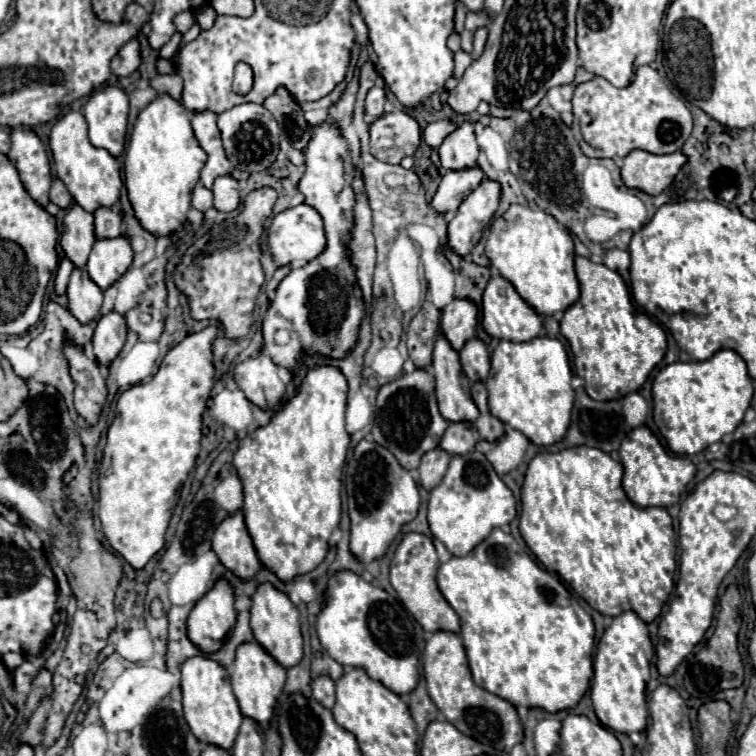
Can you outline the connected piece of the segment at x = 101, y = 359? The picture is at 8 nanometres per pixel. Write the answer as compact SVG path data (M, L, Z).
M110 312L98 320L92 346L94 356L100 366L110 366L114 358L120 354L126 342L126 322L118 312Z

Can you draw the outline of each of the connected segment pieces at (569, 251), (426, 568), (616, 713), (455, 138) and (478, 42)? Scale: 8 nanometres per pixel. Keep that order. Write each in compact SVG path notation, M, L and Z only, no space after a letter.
M512 204L492 222L484 254L490 264L498 268L500 274L514 286L522 300L526 300L526 304L530 304L540 316L562 312L580 296L578 278L574 272L576 254L572 236L554 220L554 216L538 208Z
M414 532L404 534L402 542L398 544L398 548L394 552L392 564L390 564L390 584L396 590L402 604L406 606L406 610L416 618L416 622L426 632L446 630L446 632L460 634L460 618L454 612L454 608L450 608L446 598L440 594L438 584L436 584L438 566L440 566L440 562L438 562L432 538L428 538L424 534L414 534Z
M624 612L612 620L612 626L604 632L598 642L594 658L594 682L592 682L592 704L598 720L622 734L642 732L648 726L646 708L646 686L650 678L651 659L655 651L648 626L634 612Z
M462 122L458 130L446 136L440 146L440 164L446 170L464 170L474 168L478 160L478 144L474 138L474 126L470 122Z
M478 28L476 34L474 34L474 50L472 50L472 56L478 58L484 50L484 44L486 44L486 36L488 36L488 30L486 28Z

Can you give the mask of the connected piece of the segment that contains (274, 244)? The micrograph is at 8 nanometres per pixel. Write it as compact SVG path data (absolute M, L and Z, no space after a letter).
M298 204L294 208L288 208L288 210L280 212L280 214L276 214L272 224L270 224L270 230L268 230L268 244L270 244L270 250L272 250L278 266L310 262L326 246L324 224L322 224L320 214L308 204Z

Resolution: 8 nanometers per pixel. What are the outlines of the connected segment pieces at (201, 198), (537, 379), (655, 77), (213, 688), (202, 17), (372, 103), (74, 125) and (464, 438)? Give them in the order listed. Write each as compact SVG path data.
M198 182L196 188L194 188L194 192L192 192L192 208L204 212L204 210L212 208L212 202L214 202L214 194L212 194L212 190L204 188L204 186Z
M538 336L530 342L502 340L492 354L488 380L488 404L498 420L522 432L538 446L550 446L564 438L570 426L574 388L568 354L560 340L548 336Z
M640 66L636 70L636 78L626 88L616 88L606 78L594 76L590 82L578 84L572 102L576 108L574 112L580 112L576 122L580 126L582 136L576 136L576 138L580 140L584 154L590 158L624 158L628 152L632 152L636 148L652 152L652 154L672 154L682 148L682 144L686 142L686 138L692 132L690 110L678 96L674 96L674 92L668 88L668 84L662 80L662 76L650 66Z
M206 656L188 658L182 664L182 704L184 718L192 730L192 734L206 744L218 744L218 748L232 750L234 740L238 736L238 728L242 724L242 712L232 694L228 670L218 662Z
M204 6L198 14L196 14L196 24L202 28L202 30L208 30L212 24L214 24L214 20L216 20L216 10L212 8L212 6Z
M372 86L368 90L366 102L364 102L364 110L370 118L378 118L384 114L384 102L386 102L386 94L382 86Z
M68 112L52 126L50 150L56 166L56 176L64 182L78 206L82 206L86 212L94 212L96 208L110 208L118 202L120 190L124 186L120 166L110 152L90 144L88 124L80 112Z
M450 422L440 440L440 448L450 452L452 456L456 454L466 456L466 452L472 452L474 446L476 446L476 436L472 426L466 422Z

